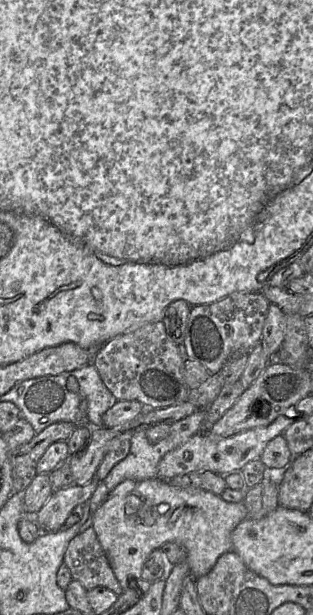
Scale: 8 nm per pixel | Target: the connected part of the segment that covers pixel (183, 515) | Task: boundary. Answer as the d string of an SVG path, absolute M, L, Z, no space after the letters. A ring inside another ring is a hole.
M153 478L125 480L117 485L93 514L92 527L116 579L122 589L126 590L131 579L141 578L143 564L150 553L168 542L177 543L184 549L192 578L204 576L211 571L221 555L232 551L231 534L246 518L247 509L243 502L230 503L209 491L178 488L165 479Z

